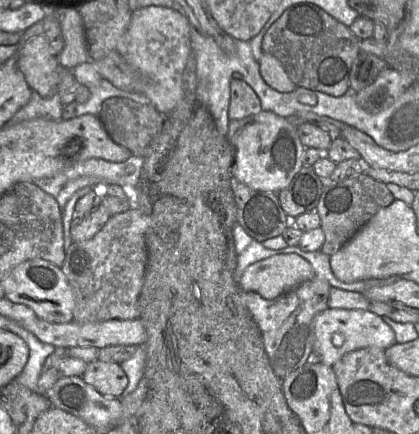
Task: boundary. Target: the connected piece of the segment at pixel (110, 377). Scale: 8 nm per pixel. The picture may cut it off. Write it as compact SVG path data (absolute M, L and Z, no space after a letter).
M99 359L88 363L82 379L98 393L109 398L122 398L128 378L120 364Z

